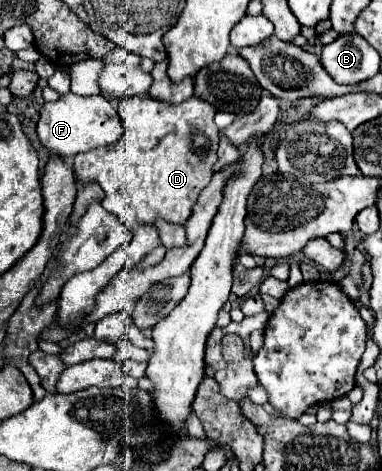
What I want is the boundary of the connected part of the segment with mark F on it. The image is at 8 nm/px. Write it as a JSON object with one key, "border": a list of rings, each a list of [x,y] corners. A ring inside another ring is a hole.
{"border":[[[68,92],[61,95],[58,101],[42,105],[36,133],[50,155],[58,155],[70,161],[74,155],[92,151],[94,147],[114,145],[122,137],[122,123],[118,109],[106,97],[102,95],[84,97]]]}

